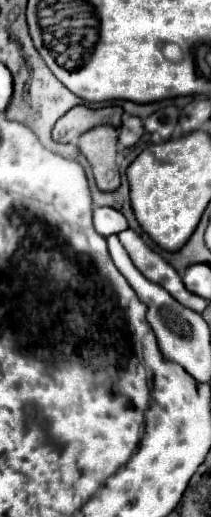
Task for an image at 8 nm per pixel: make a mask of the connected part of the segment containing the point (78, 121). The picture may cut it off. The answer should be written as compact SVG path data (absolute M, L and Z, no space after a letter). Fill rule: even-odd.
M76 105L74 109L66 111L54 125L52 137L54 141L66 143L74 141L82 133L90 131L98 125L112 125L120 127L122 121L122 109L120 107L102 107L102 109L90 109L84 105Z

